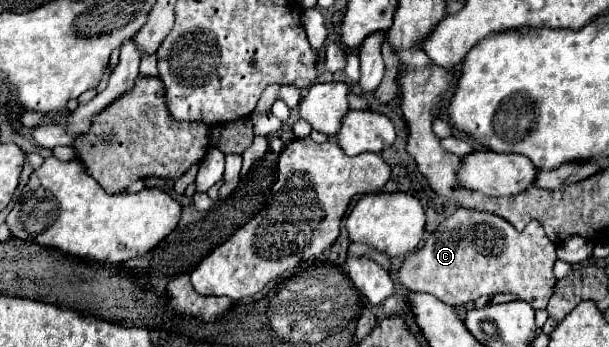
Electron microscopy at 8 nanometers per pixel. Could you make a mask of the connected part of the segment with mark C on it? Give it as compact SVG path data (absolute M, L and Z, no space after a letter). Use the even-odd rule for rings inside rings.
M457 208L447 220L437 226L435 232L429 234L429 238L417 252L411 252L405 258L399 270L399 282L409 292L425 292L451 306L461 306L487 294L515 294L519 296L519 300L529 302L537 310L547 308L553 284L557 282L553 276L555 260L555 244L545 236L543 226L537 220L529 222L527 228L519 234L507 220L491 212L479 212L475 208Z

